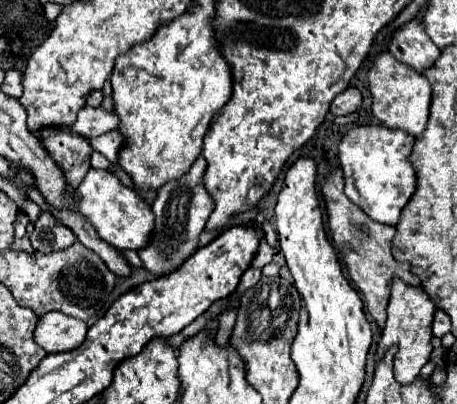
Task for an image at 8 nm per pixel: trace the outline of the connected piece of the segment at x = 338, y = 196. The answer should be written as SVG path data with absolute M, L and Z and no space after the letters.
M341 169L333 171L325 181L323 181L323 197L327 203L327 213L329 213L329 229L333 235L335 247L343 253L343 261L349 269L351 281L357 285L359 291L363 291L367 309L371 317L377 321L377 325L383 329L387 321L387 305L389 305L389 295L391 295L391 283L397 273L403 281L407 281L413 287L421 287L421 281L417 275L413 275L409 269L397 271L395 269L395 257L391 253L391 245L395 239L395 229L389 225L379 225L377 221L371 221L365 211L361 211L343 191L343 173Z

